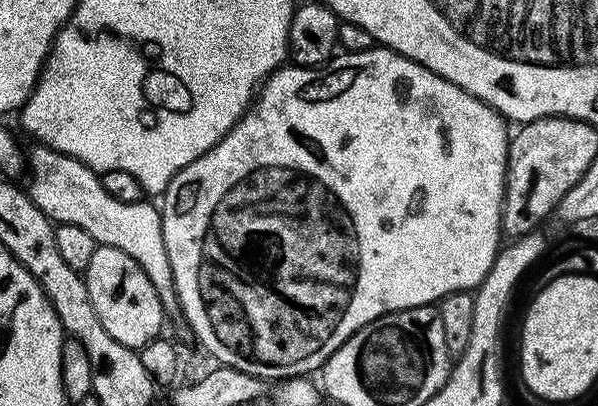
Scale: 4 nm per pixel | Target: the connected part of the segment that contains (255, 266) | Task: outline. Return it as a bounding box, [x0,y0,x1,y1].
[160,46,510,382]

